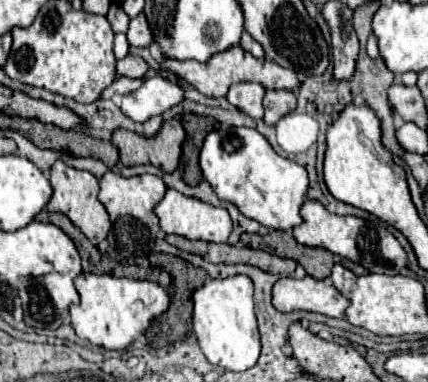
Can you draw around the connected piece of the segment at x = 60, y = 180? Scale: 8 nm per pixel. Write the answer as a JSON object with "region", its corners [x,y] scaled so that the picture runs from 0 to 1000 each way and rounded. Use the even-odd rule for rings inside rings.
{"region":[[[129,421],[124,437],[119,437],[119,484],[124,484],[124,510],[119,510],[114,531],[110,531],[110,552],[152,558],[171,579],[171,589],[180,589],[203,615],[203,626],[217,641],[231,641],[250,620],[259,579],[255,579],[250,547],[227,521],[227,510],[231,510],[227,463],[217,453],[208,453],[208,448],[185,448],[175,437],[161,437],[147,421]]]}

